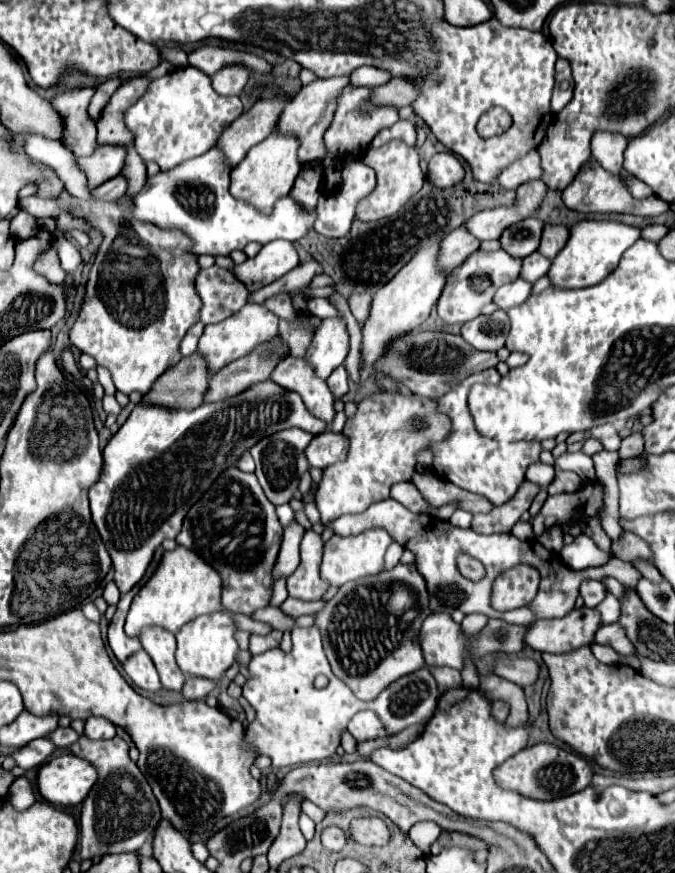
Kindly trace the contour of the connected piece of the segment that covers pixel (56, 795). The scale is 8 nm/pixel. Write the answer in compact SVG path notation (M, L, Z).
M71 754L53 758L51 762L43 764L37 774L37 786L41 796L59 806L81 804L95 782L95 766Z

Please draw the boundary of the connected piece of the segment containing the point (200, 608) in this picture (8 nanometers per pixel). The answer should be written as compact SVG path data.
M177 546L173 552L165 552L155 574L145 582L131 602L125 632L131 638L139 638L141 630L147 626L159 626L177 634L187 622L195 620L199 614L211 614L221 608L221 580L219 574L195 556L195 552Z

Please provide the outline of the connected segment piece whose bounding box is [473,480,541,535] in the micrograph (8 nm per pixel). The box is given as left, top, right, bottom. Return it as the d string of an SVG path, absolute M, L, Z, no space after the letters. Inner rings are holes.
M525 480L519 486L519 492L509 502L495 506L493 512L489 512L489 514L475 514L473 516L475 532L487 535L510 533L513 524L519 522L521 514L529 510L529 506L531 506L531 502L539 490L541 488L537 484L531 484Z

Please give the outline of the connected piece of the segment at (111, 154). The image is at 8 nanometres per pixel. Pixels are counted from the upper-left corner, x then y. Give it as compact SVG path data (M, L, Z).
M99 146L95 148L95 156L89 156L87 160L79 160L83 168L87 168L87 176L91 176L91 184L95 188L111 176L117 176L123 170L127 158L127 150L123 146Z

